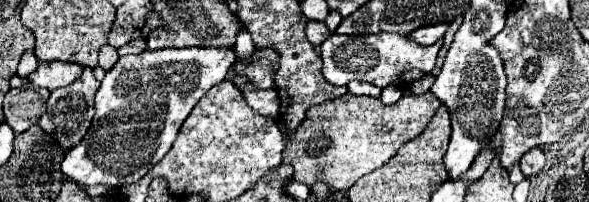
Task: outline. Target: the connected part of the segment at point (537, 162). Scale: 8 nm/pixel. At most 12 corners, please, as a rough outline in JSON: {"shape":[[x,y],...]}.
{"shape":[[539,147],[529,149],[519,161],[525,177],[537,175],[545,165]]}

